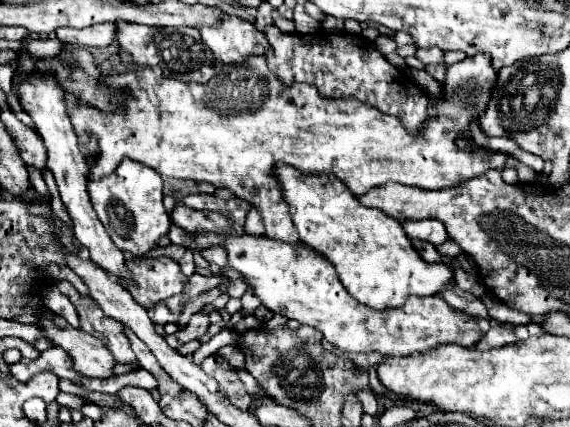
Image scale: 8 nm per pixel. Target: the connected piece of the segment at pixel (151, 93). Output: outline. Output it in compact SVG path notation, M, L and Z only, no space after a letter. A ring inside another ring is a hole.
M253 55L251 59L245 59L241 63L227 65L221 77L215 77L205 85L167 79L163 77L159 67L137 66L128 71L125 75L109 73L103 77L103 85L107 85L109 89L127 91L125 109L103 113L101 109L91 105L79 103L77 107L77 101L67 99L69 117L77 131L79 145L85 145L89 141L89 135L97 137L101 153L95 159L95 167L91 169L93 177L107 175L115 171L123 159L131 159L145 163L165 177L207 181L215 187L225 187L235 197L241 197L259 209L269 239L281 239L287 243L301 241L297 229L293 227L289 205L281 195L281 187L277 187L277 179L273 179L275 163L293 165L303 173L333 173L343 183L347 183L351 191L355 191L355 195L363 195L387 181L415 185L421 189L445 189L479 177L489 169L503 171L507 167L507 153L477 145L469 133L469 123L479 123L479 117L485 113L491 97L491 63L487 55L467 57L455 65L447 65L445 81L441 83L441 97L431 97L433 103L429 105L429 121L425 125L425 133L419 135L411 135L397 117L381 115L381 111L367 103L361 103L359 99L325 99L313 85L281 83L281 79L277 79L277 75L269 71L265 57ZM459 137L463 137L467 143L467 149L463 151L459 151L457 147Z

